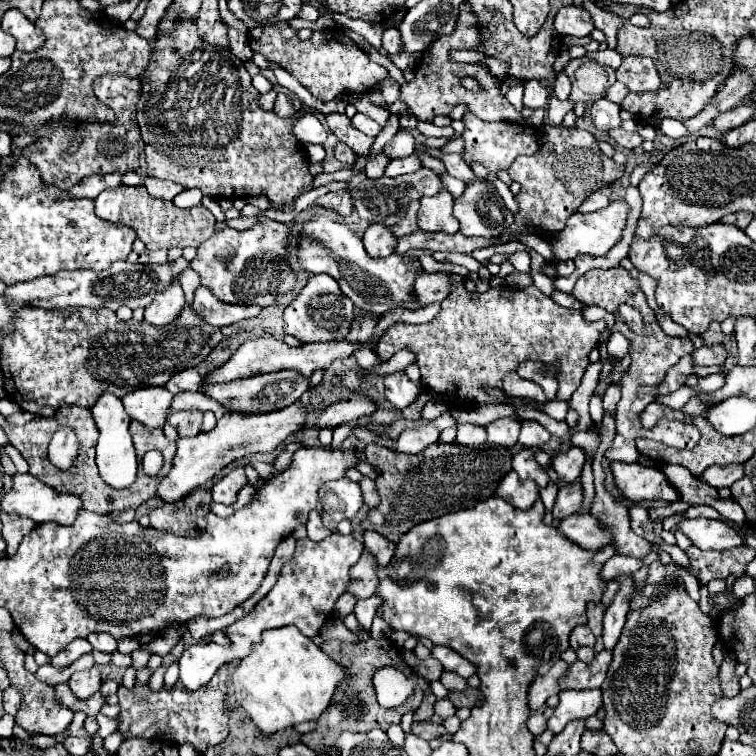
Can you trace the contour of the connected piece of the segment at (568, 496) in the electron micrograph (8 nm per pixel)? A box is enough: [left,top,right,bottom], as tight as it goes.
[552,482,584,520]

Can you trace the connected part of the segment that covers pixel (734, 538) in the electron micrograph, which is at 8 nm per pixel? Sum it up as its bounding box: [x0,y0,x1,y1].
[678,520,742,550]

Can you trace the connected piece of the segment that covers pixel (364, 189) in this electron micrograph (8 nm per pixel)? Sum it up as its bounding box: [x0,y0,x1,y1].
[346,168,464,226]

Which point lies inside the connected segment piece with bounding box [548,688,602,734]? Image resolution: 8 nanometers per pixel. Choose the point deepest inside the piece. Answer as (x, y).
(574, 704)

